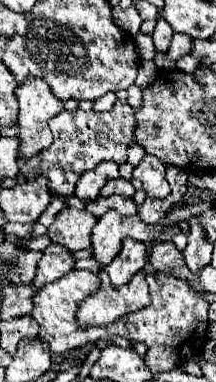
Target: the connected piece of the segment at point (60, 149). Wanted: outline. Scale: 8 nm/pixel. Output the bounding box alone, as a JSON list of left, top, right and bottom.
[19,100,135,196]

